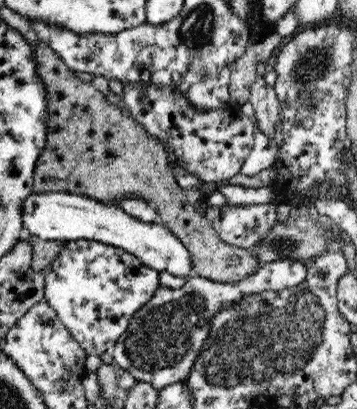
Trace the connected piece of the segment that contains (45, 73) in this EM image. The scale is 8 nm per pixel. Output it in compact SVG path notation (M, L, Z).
M43 39L34 49L34 61L37 74L44 82L48 93L48 121L45 137L45 149L41 151L34 170L34 192L69 192L84 195L103 203L119 202L123 199L141 198L151 203L158 211L159 222L173 232L179 241L189 250L191 262L196 275L217 282L241 281L253 275L261 263L251 250L226 244L217 235L212 223L201 212L197 212L193 204L189 204L186 192L183 191L174 177L169 154L159 142L139 122L132 117L128 109L122 109L108 101L105 95L92 83L77 78L75 71L69 70L61 57L54 53Z

